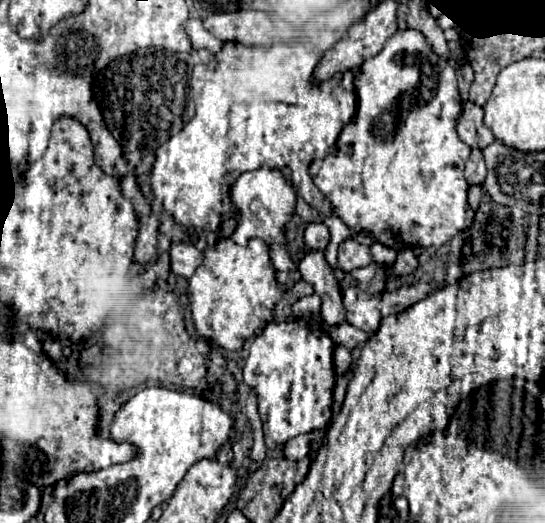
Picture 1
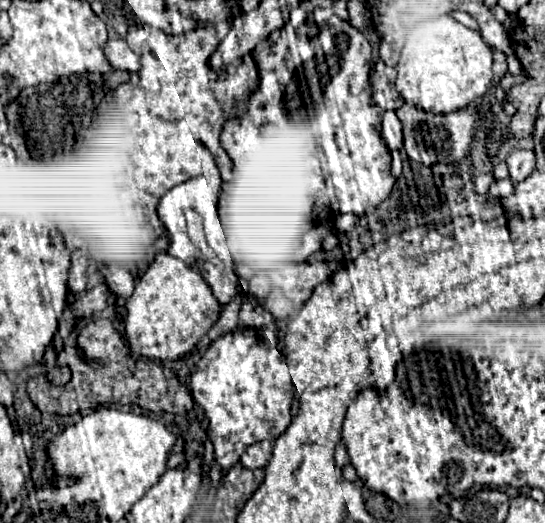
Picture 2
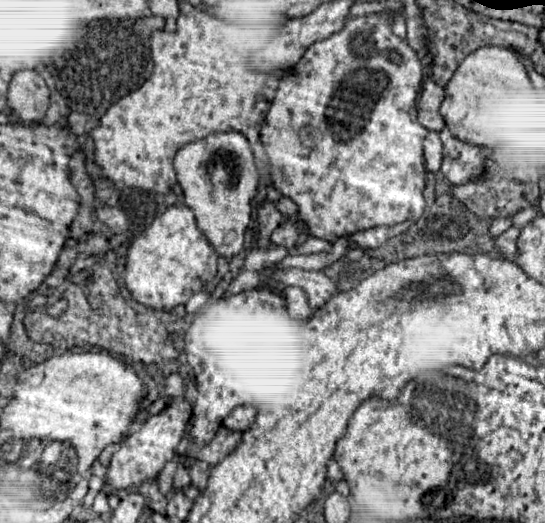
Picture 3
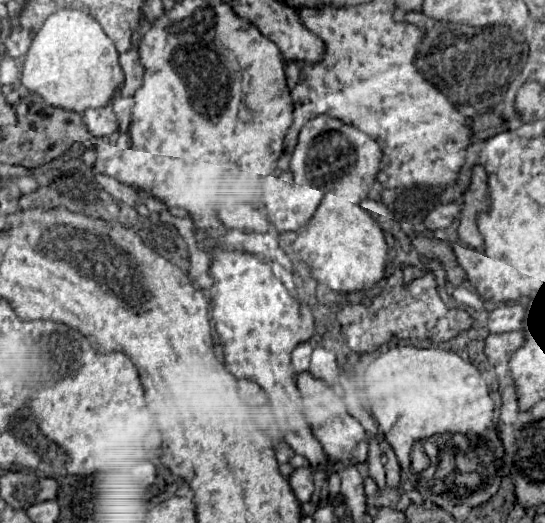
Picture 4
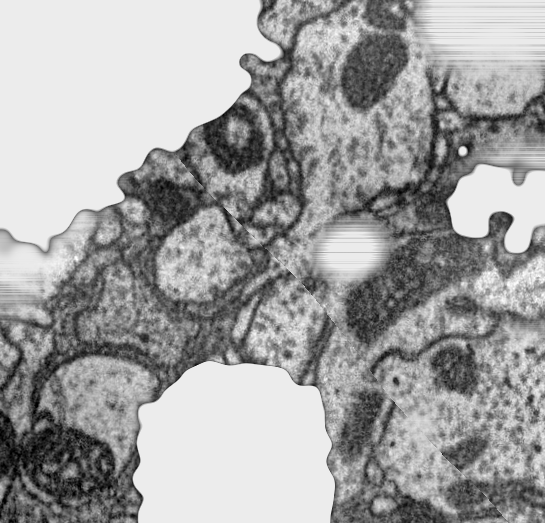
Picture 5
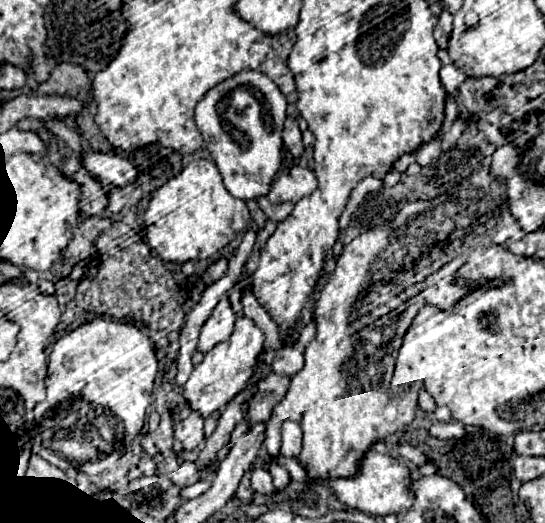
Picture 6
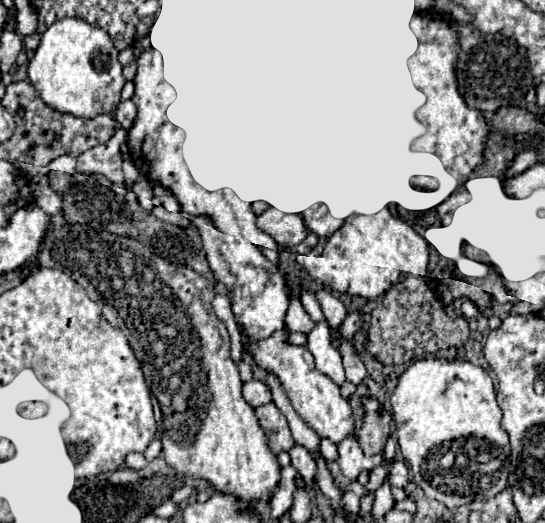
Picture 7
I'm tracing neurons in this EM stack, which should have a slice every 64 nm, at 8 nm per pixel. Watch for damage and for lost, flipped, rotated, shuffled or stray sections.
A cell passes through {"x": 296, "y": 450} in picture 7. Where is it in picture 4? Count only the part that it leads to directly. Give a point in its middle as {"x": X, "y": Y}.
{"x": 301, "y": 481}

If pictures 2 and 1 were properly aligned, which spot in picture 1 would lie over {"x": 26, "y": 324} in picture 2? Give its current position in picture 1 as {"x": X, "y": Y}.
{"x": 83, "y": 295}

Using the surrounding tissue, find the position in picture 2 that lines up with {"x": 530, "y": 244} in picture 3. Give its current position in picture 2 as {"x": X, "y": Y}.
{"x": 504, "y": 205}

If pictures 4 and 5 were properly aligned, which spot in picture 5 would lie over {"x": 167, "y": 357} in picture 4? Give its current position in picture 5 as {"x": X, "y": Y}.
{"x": 366, "y": 386}

